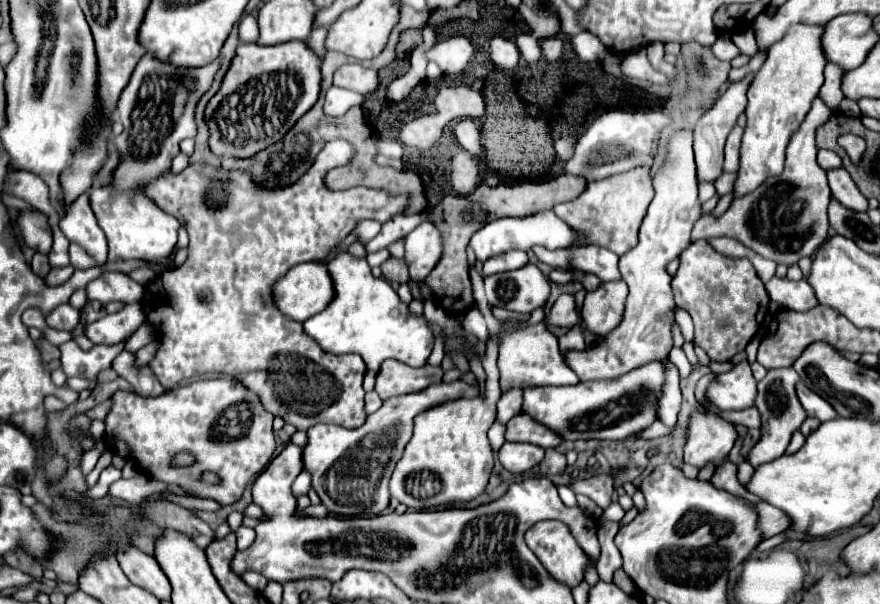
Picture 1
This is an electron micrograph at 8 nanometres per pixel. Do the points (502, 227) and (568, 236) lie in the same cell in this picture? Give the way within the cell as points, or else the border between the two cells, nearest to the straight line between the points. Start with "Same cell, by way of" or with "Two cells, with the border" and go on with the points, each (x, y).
Same cell, by way of (535, 231)

